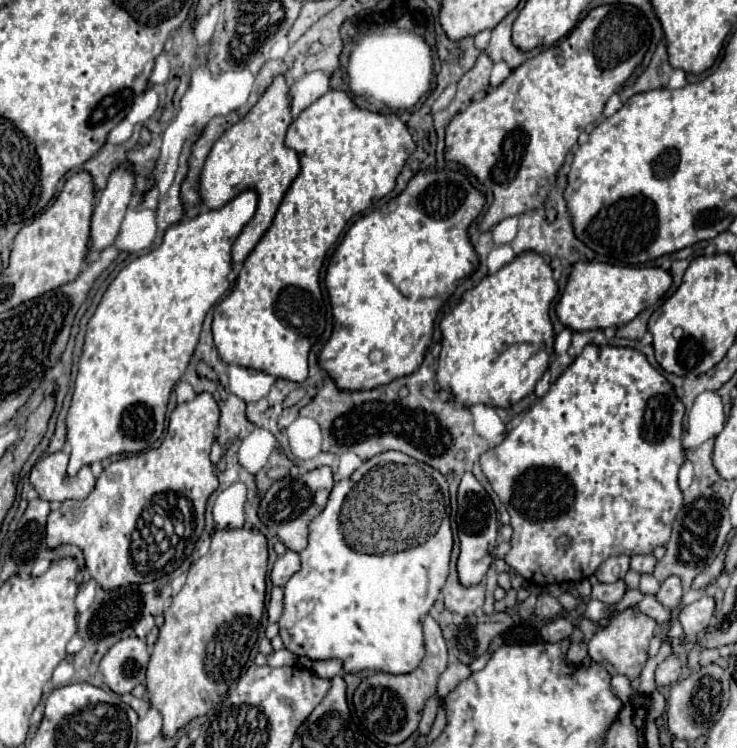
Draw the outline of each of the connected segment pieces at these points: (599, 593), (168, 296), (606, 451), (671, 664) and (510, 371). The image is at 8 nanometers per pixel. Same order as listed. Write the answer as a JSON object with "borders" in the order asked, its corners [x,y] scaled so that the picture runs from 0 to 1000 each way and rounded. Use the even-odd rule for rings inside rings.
{"borders":[[[[845,774],[837,777],[837,779],[826,779],[826,782],[824,779],[813,779],[802,790],[802,801],[813,801],[821,809],[832,809],[848,795],[848,790],[851,790],[851,782],[848,782]]],[[[332,253],[300,279],[281,279],[262,293],[229,301],[218,328],[167,357],[145,384],[118,434],[102,523],[91,552],[91,592],[96,595],[94,635],[102,635],[113,622],[153,608],[191,606],[218,590],[229,528],[256,488],[281,416],[313,384],[308,373],[313,365],[313,333],[332,301],[343,293],[346,279],[349,258]]],[[[796,461],[791,472],[764,496],[764,501],[748,515],[745,525],[734,531],[707,560],[707,566],[693,574],[685,584],[685,590],[653,608],[653,627],[658,638],[664,640],[669,656],[677,662],[682,675],[688,678],[693,689],[693,737],[685,742],[685,750],[715,777],[726,782],[745,782],[745,779],[767,779],[767,777],[788,777],[794,771],[802,771],[810,758],[829,742],[867,742],[867,739],[886,739],[889,731],[902,729],[908,723],[913,697],[927,675],[927,659],[919,646],[919,635],[924,622],[929,619],[929,598],[927,598],[927,555],[929,544],[921,536],[921,531],[913,525],[913,517],[902,504],[881,488],[878,477],[856,464],[813,464],[813,461]],[[761,715],[769,715],[777,726],[769,734],[756,731],[756,721]]],[[[908,876],[902,884],[897,884],[897,886],[894,886],[894,892],[891,892],[891,897],[889,897],[889,910],[891,910],[891,918],[910,916],[910,913],[921,910],[924,897],[927,897],[924,881],[921,881],[919,876]]],[[[715,336],[631,389],[626,402],[598,426],[601,469],[593,485],[593,509],[609,517],[615,533],[631,544],[658,539],[688,544],[723,525],[729,507],[742,496],[750,469],[745,408],[758,384],[745,352]]]]}

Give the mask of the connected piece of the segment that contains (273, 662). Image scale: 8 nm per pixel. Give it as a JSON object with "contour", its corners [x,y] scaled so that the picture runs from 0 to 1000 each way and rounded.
{"contour":[[[381,868],[381,870],[373,870],[368,878],[362,878],[362,884],[368,892],[384,892],[384,889],[400,889],[403,878],[395,870]]]}

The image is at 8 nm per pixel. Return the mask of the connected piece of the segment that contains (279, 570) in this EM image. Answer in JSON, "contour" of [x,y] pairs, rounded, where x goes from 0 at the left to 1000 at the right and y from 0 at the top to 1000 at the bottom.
{"contour":[[[389,737],[384,745],[379,745],[368,761],[368,779],[384,785],[403,763],[408,761],[408,747],[400,737]]]}

